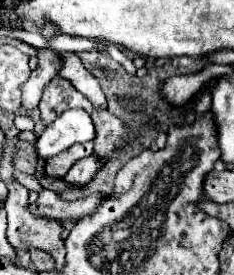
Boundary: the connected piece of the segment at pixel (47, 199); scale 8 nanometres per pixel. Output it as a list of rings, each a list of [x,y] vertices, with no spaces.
[[[43,190],[39,194],[37,206],[29,206],[31,212],[41,214],[41,216],[49,216],[55,220],[81,220],[81,216],[89,216],[89,212],[97,210],[97,204],[101,204],[101,200],[105,200],[105,194],[91,194],[73,202],[65,202],[59,196],[55,196],[55,192],[51,190]]]

